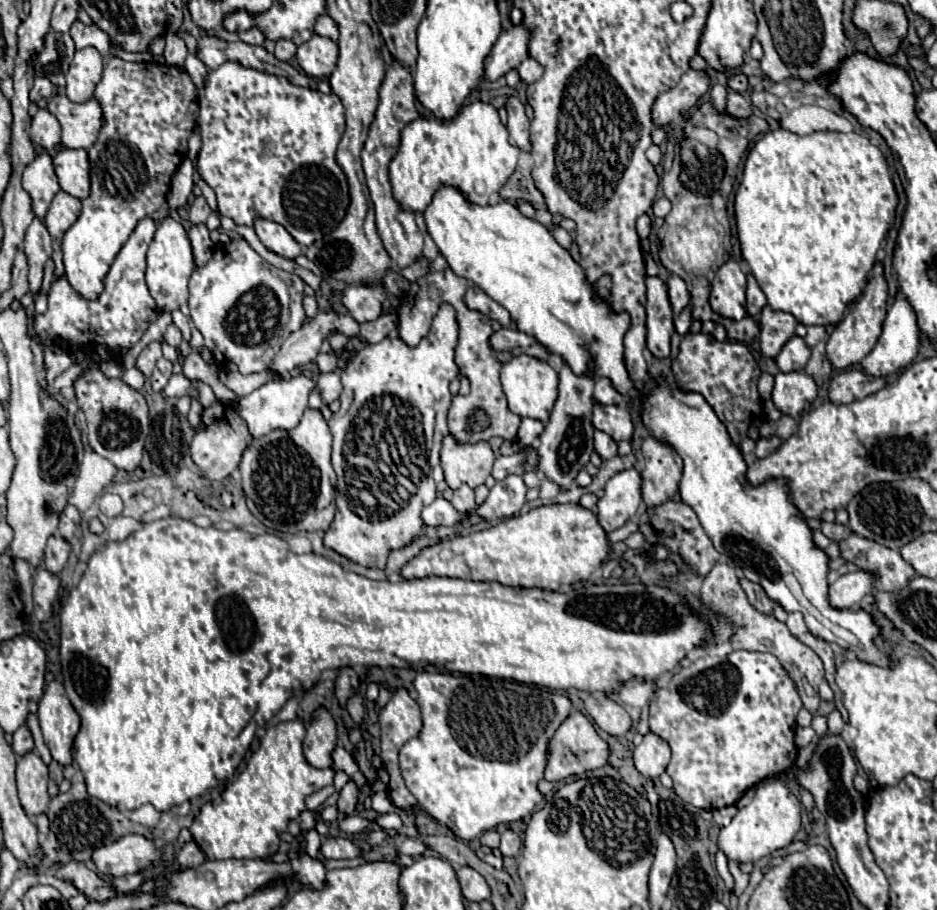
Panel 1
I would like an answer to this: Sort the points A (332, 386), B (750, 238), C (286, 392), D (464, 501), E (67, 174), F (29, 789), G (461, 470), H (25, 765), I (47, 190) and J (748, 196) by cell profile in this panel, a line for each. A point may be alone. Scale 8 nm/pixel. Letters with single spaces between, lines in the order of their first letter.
A
B J
C
D
E
F H
G
I

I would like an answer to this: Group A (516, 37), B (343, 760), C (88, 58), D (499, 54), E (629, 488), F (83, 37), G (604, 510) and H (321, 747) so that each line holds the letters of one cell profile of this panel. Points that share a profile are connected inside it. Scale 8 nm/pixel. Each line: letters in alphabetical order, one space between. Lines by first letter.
A D
B
C
E G
F
H

